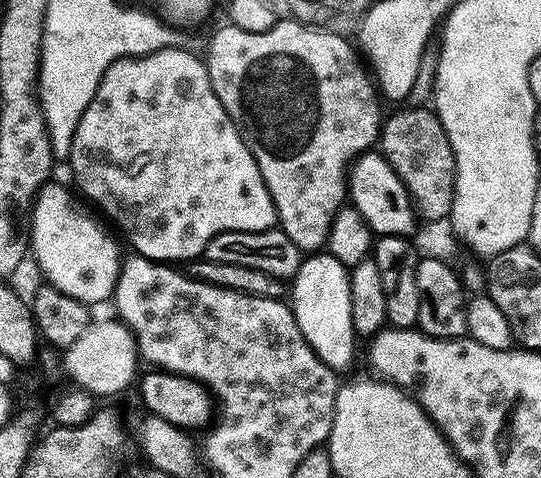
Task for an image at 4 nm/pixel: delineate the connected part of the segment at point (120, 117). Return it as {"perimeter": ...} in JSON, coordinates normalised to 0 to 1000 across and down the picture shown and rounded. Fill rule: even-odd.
{"perimeter":[[[335,96],[303,100],[299,109],[288,109],[277,117],[242,117],[235,126],[213,130],[205,146],[190,163],[168,222],[153,238],[146,255],[146,272],[139,272],[139,297],[124,337],[126,349],[135,349],[135,377],[150,391],[150,402],[172,427],[181,427],[213,467],[224,475],[227,492],[238,500],[244,525],[255,536],[270,536],[274,544],[292,548],[327,548],[320,544],[372,544],[377,538],[383,515],[405,490],[414,485],[501,485],[514,475],[512,433],[486,381],[486,364],[434,255],[420,238],[412,213],[397,197],[386,161],[386,136],[377,123],[355,117],[340,109]]]}

